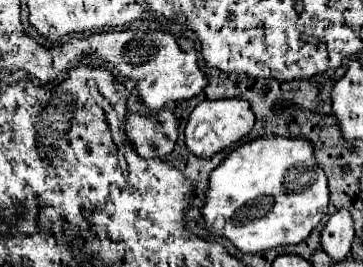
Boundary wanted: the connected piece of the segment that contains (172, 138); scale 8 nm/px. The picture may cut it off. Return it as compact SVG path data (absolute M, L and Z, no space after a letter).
M170 108L146 118L130 114L126 118L126 134L134 142L142 158L166 158L178 140L178 118Z

